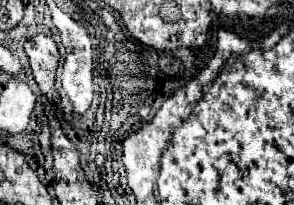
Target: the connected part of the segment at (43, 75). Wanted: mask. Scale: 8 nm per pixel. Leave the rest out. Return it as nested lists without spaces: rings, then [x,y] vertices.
[[[34,35],[26,41],[24,51],[28,55],[32,75],[38,83],[40,93],[54,93],[54,79],[56,79],[56,67],[58,67],[58,47],[50,35]]]

